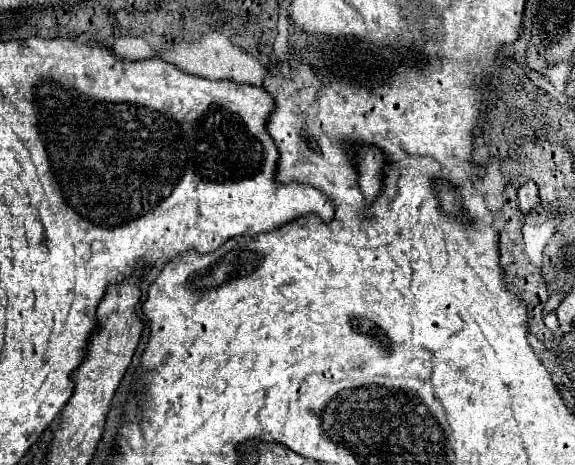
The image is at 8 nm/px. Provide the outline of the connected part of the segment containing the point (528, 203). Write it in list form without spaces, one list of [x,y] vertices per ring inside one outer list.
[[[526,182],[520,190],[518,190],[518,206],[520,206],[520,212],[522,214],[530,214],[536,204],[540,202],[540,196],[538,196],[538,186],[534,182]]]

